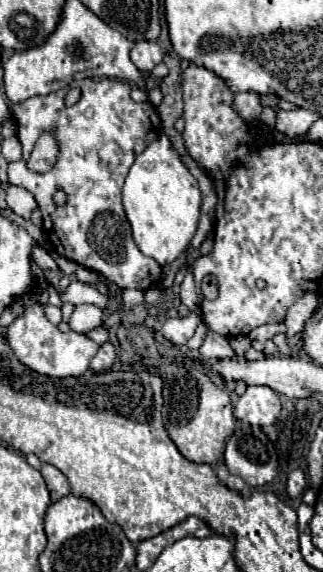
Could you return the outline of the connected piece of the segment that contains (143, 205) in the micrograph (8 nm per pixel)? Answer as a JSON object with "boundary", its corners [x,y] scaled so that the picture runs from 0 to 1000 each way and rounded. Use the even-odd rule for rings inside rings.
{"boundary":[[[492,236],[492,243],[424,271],[381,323],[381,362],[424,432],[492,463],[536,460],[598,418],[616,386],[622,337],[610,313],[585,302],[517,236]]]}

